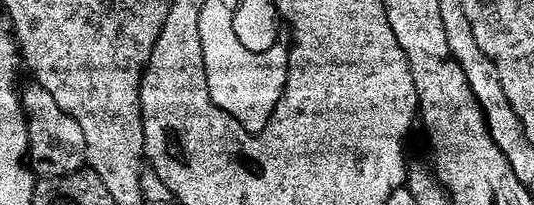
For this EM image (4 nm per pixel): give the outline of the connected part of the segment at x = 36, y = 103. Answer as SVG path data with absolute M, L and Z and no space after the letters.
M35 81L20 91L21 106L25 109L27 132L29 133L29 153L27 165L37 178L58 178L73 174L86 165L85 141L79 124L59 104L55 104L55 96L47 92Z

